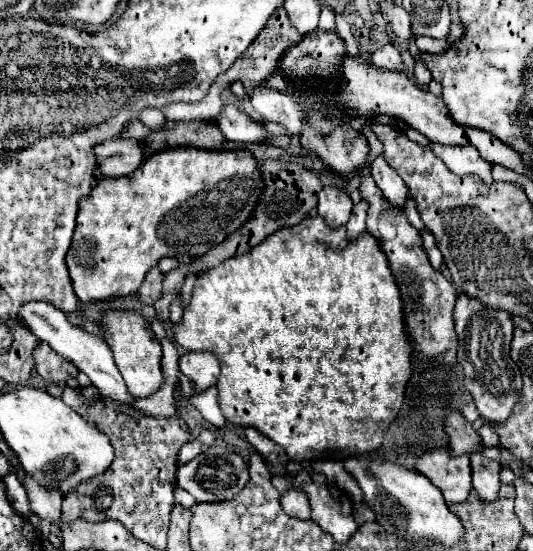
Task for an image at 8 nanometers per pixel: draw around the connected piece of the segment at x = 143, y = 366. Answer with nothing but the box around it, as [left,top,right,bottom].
[101,310,165,398]

